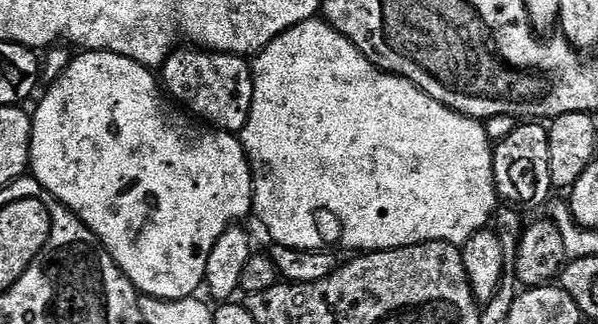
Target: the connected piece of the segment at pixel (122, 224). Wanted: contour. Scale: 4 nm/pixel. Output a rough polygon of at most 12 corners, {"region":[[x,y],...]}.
{"region":[[70,58],[32,178],[142,296],[196,296],[250,218],[236,134]]}

